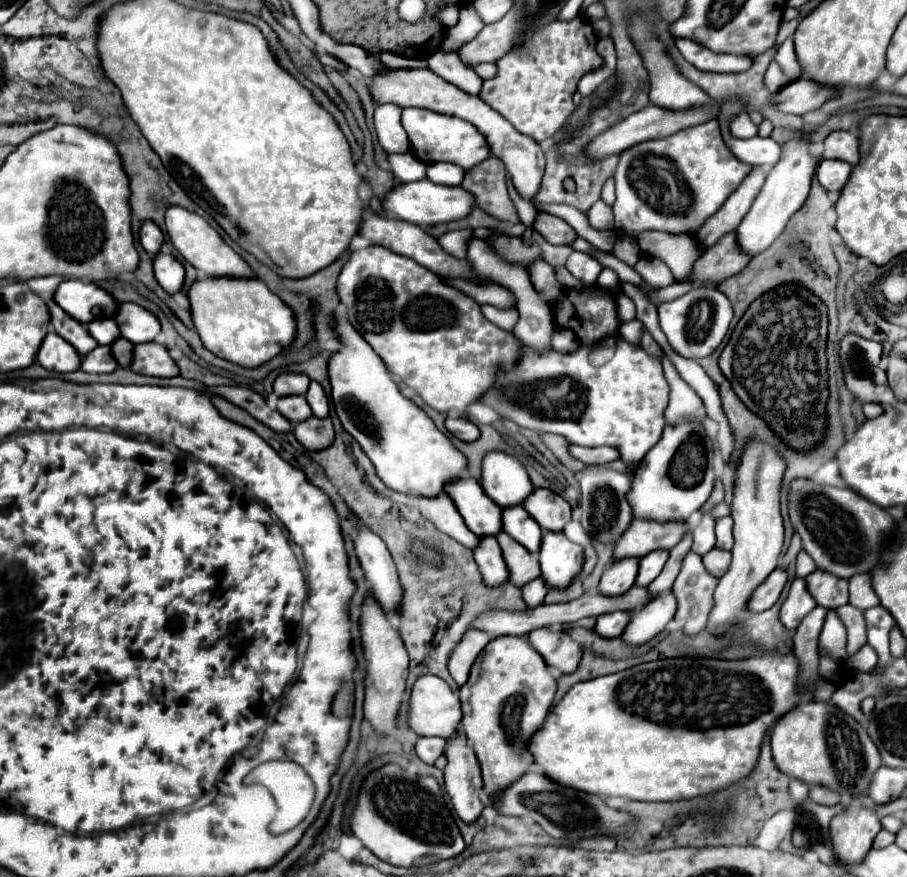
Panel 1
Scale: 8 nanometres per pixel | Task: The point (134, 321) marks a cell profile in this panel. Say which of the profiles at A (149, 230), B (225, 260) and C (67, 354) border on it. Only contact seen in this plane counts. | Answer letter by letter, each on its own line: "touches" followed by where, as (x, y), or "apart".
A: apart
B: apart
C: apart

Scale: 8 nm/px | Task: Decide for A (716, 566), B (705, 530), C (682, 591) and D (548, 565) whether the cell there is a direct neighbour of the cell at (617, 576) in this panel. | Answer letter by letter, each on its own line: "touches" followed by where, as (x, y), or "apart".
A: apart
B: apart
C: apart
D: apart

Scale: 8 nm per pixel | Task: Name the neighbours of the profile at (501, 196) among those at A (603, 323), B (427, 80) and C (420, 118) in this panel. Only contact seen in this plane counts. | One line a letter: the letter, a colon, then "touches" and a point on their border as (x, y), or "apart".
A: apart
B: touches (500, 160)
C: touches (478, 163)

